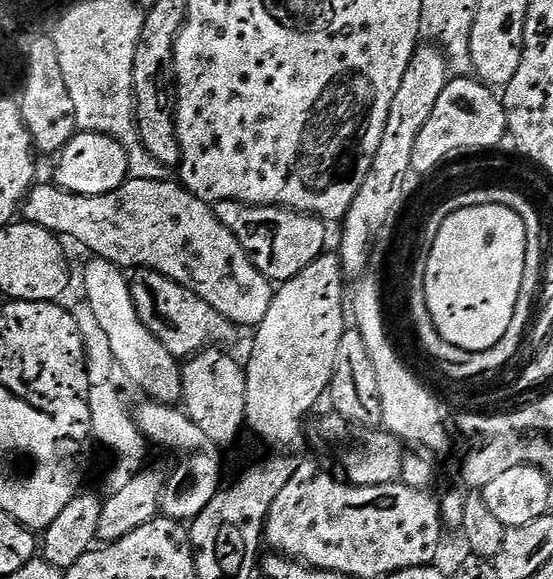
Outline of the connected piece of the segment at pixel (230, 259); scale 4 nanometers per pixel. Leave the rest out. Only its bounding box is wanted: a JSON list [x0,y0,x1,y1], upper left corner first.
[20,179,276,330]

